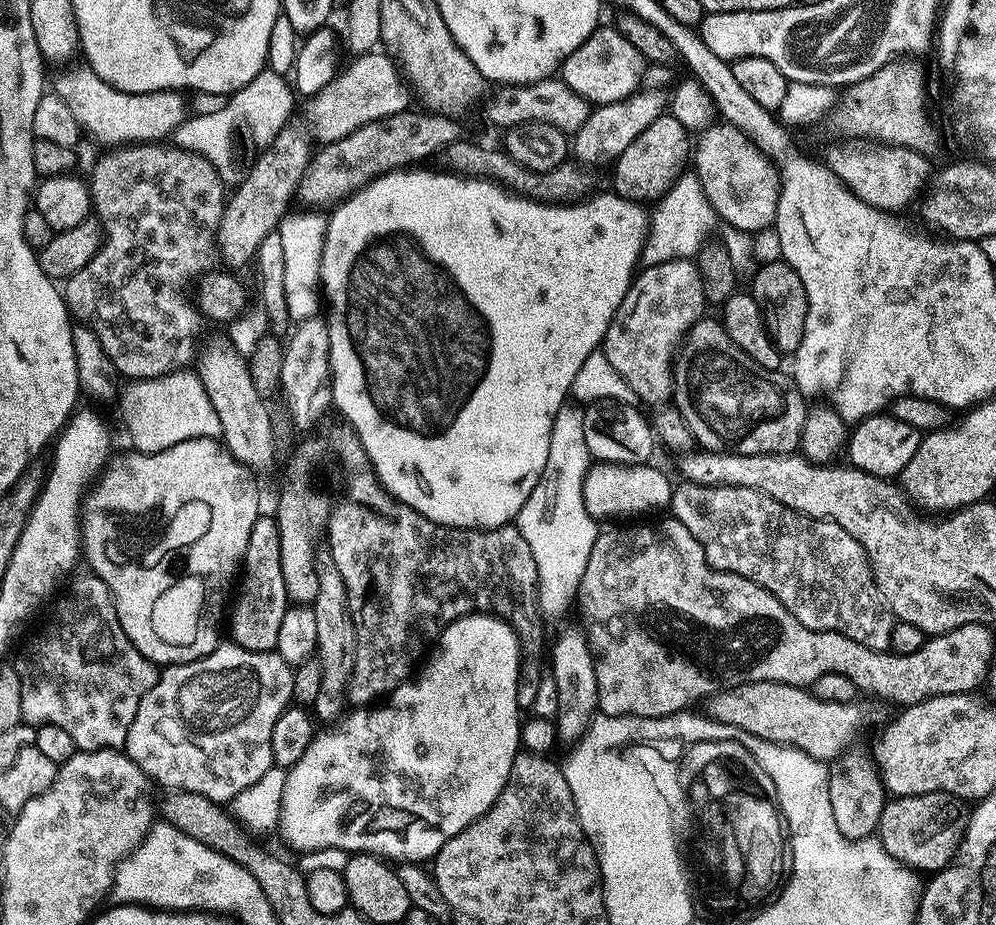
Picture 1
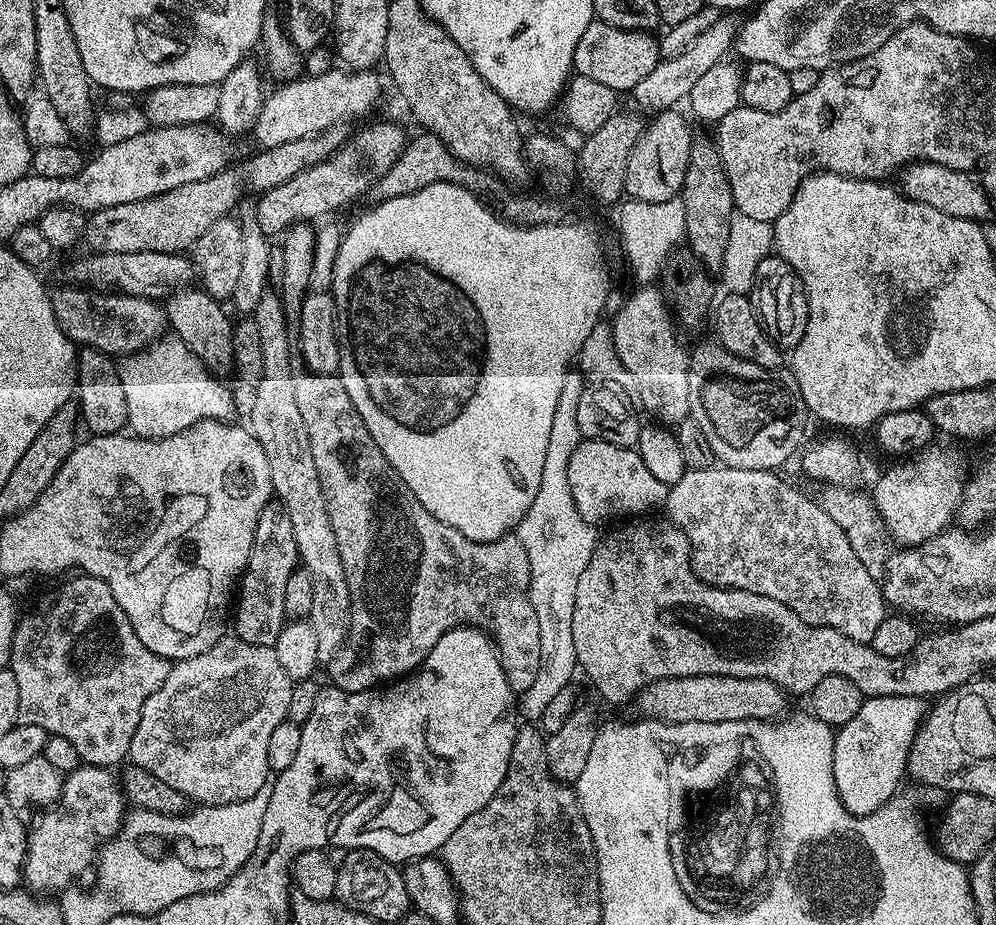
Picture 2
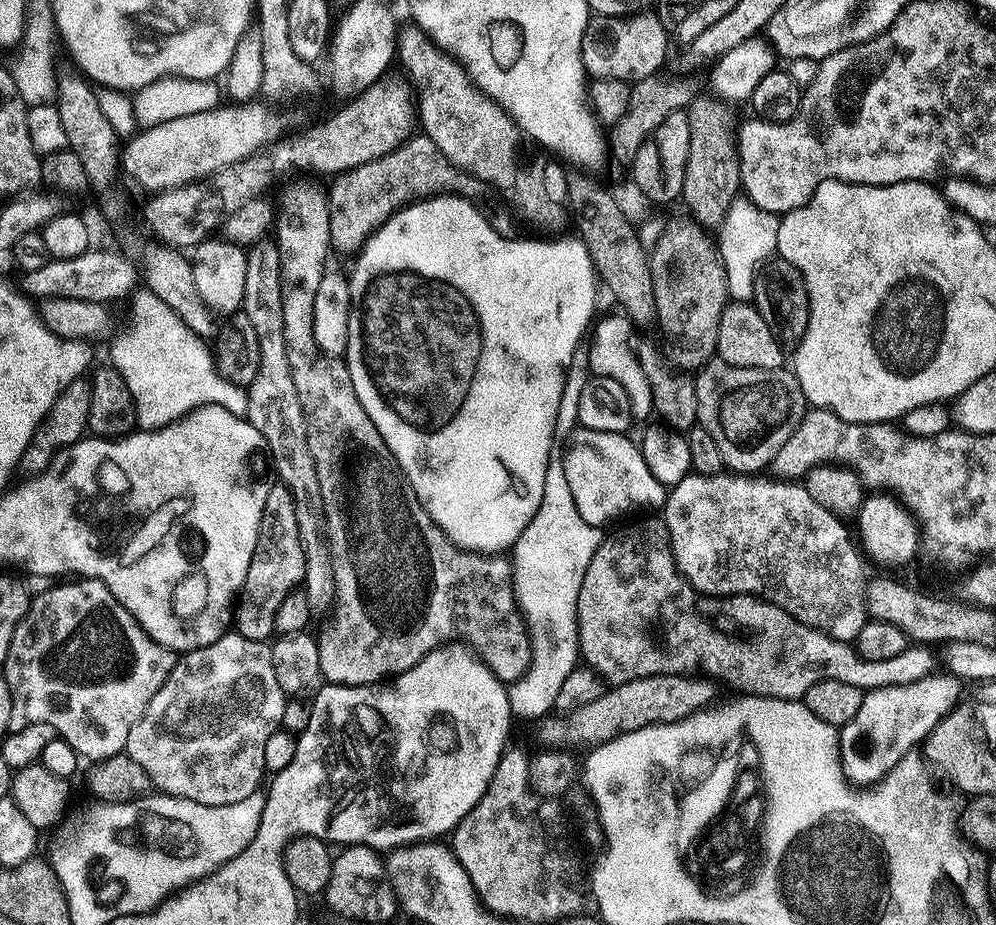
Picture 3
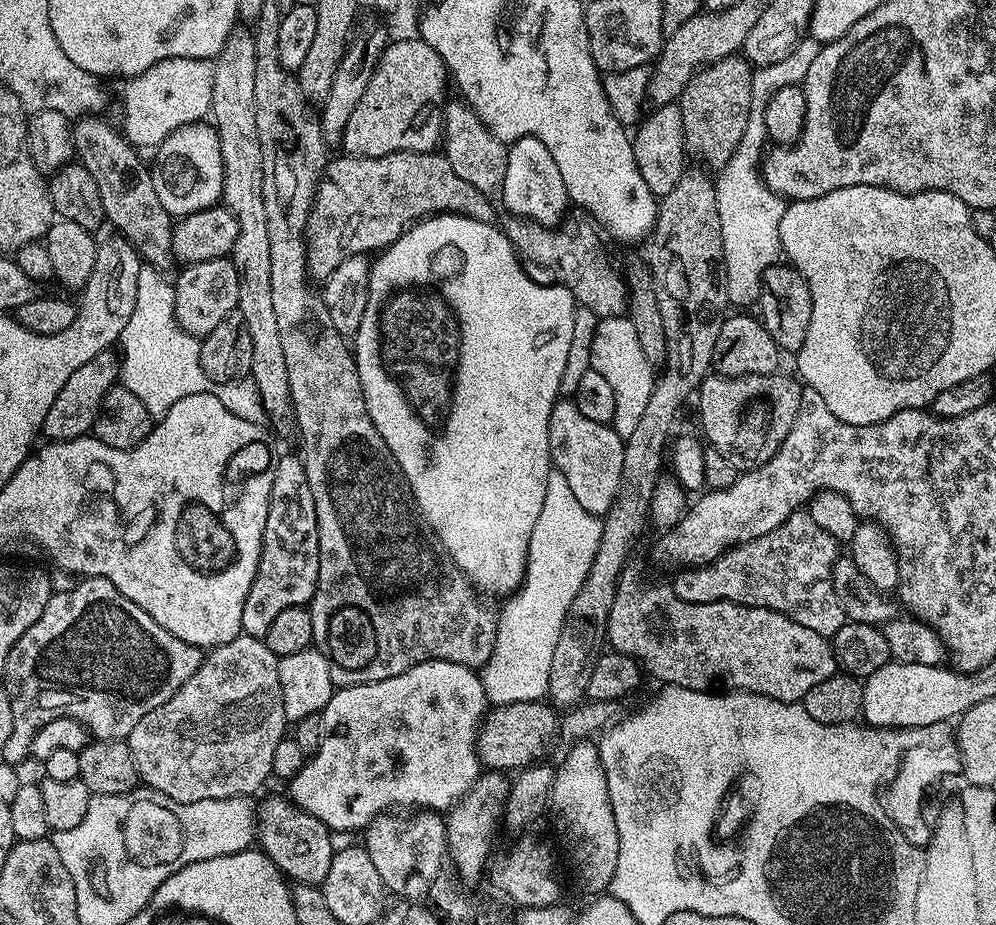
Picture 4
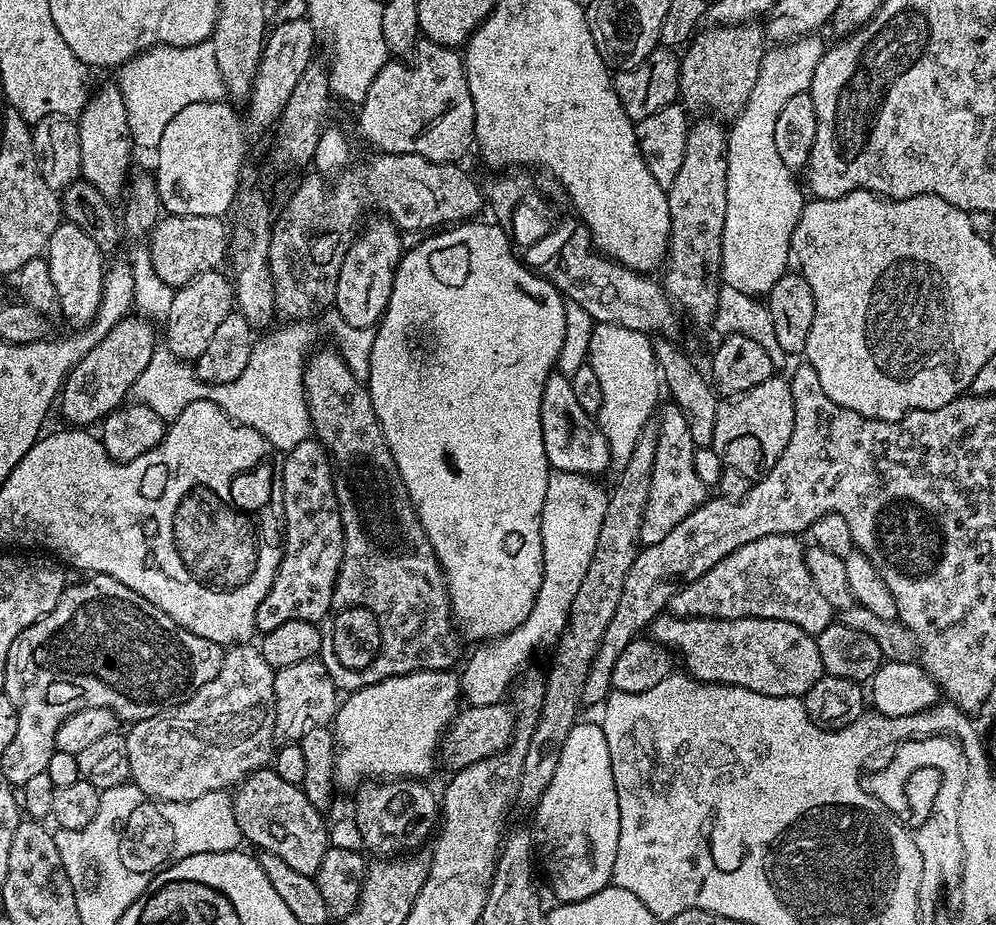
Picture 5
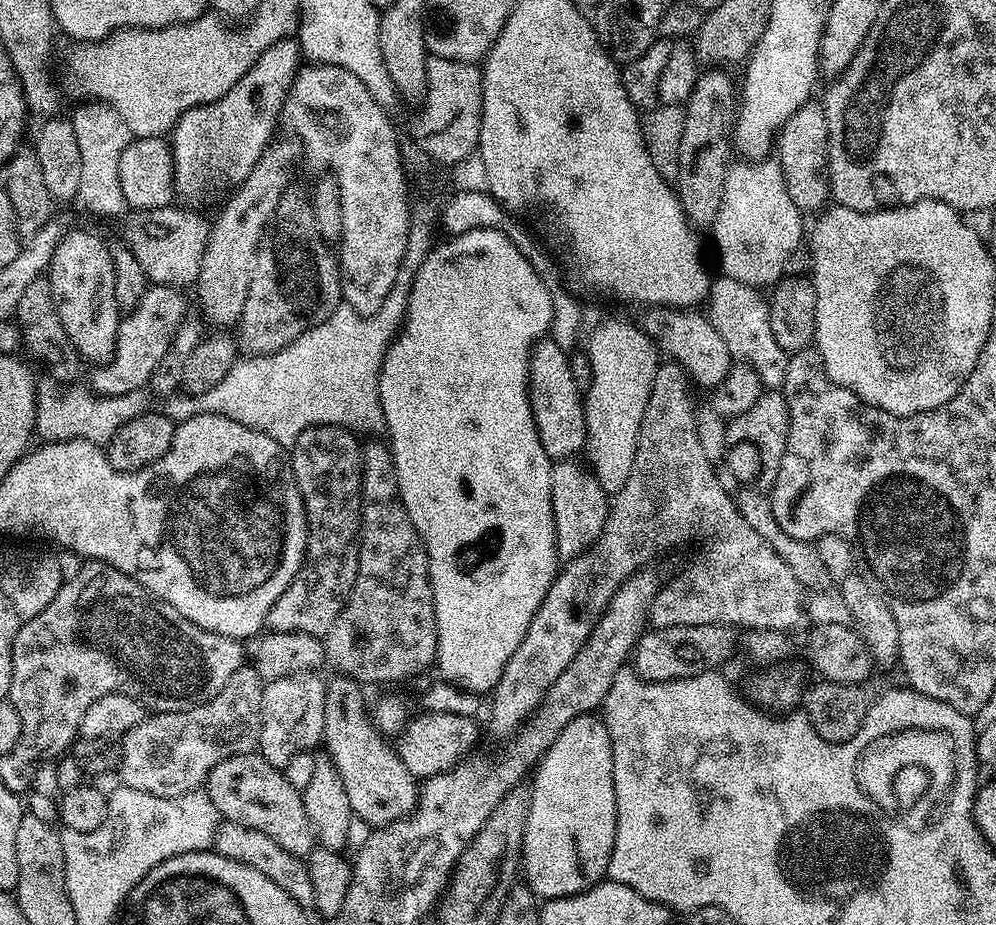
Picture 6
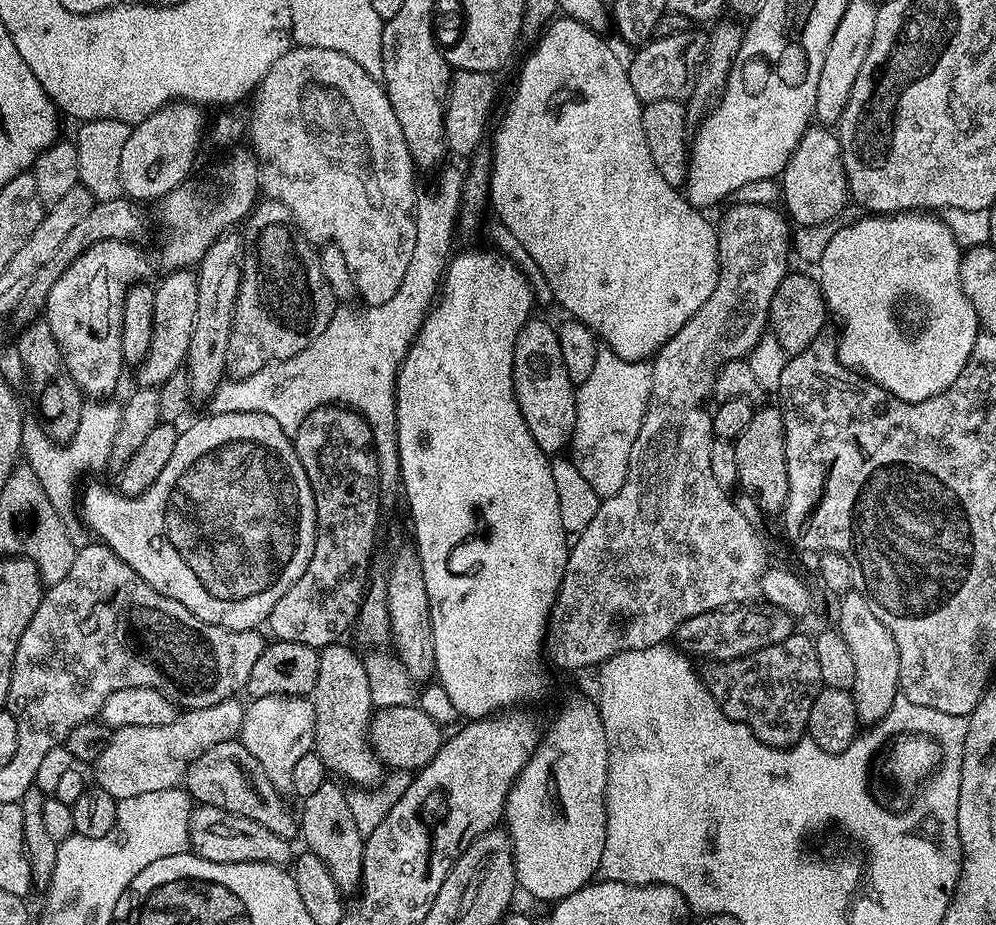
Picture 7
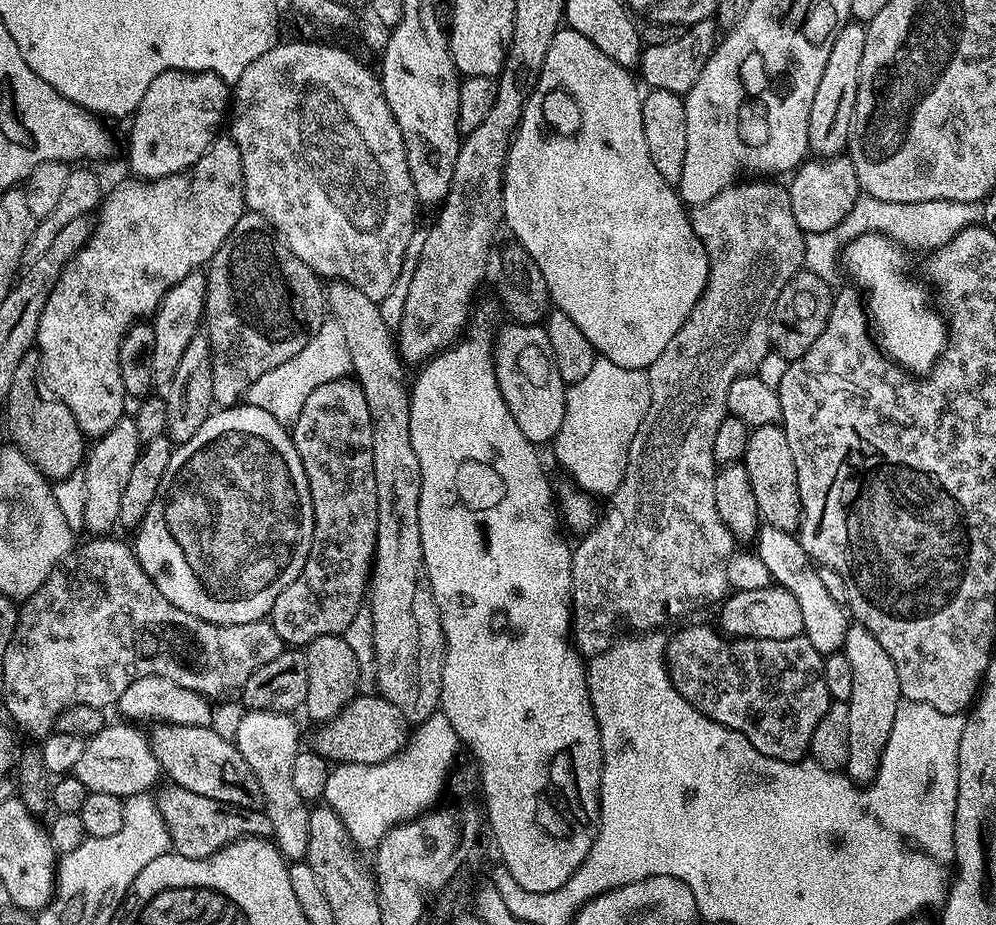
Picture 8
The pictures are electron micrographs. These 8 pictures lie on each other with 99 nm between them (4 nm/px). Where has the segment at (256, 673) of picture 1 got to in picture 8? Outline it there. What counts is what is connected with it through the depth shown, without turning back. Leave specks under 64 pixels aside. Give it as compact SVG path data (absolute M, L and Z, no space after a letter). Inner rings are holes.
M119 722L120 724L109 723L104 729L94 737L91 737L85 743L82 750L82 759L78 761L78 766L74 769L74 774L82 786L86 786L89 792L101 792L102 794L114 794L121 798L129 796L139 796L147 793L148 788L156 784L156 779L161 779L162 767L160 759L157 756L156 749L153 748L153 742L147 735L139 732L139 727L133 726L128 722Z

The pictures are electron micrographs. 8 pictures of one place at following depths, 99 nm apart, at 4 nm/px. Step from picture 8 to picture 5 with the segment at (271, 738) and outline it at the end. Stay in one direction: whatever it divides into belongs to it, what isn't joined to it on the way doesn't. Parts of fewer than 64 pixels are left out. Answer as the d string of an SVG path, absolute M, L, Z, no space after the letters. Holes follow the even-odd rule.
M318 658L306 662L294 662L294 666L286 666L276 672L274 678L274 698L276 699L276 717L274 718L274 734L280 742L299 742L302 734L314 730L314 726L328 726L336 719L338 707L338 689L330 678L326 666Z

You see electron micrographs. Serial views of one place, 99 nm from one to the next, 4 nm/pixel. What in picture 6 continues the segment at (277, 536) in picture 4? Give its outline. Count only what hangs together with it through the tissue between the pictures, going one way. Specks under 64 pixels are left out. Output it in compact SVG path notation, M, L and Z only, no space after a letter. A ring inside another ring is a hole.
M319 424L302 430L302 434L298 434L298 442L292 444L292 473L304 499L304 513L308 519L308 545L304 551L304 564L298 574L292 579L290 586L282 590L274 606L270 606L267 627L273 632L301 632L321 638L327 636L338 614L344 609L350 590L354 590L360 553L360 491L364 473L362 444L356 439L358 436L355 431L339 428L337 424Z

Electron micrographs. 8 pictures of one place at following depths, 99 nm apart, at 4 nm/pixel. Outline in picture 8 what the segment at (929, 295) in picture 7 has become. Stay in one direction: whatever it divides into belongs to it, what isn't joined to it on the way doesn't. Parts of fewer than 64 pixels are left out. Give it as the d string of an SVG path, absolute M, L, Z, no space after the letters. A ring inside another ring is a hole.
M867 233L849 241L842 249L842 264L852 275L851 283L866 293L867 316L881 352L909 374L928 374L944 354L950 340L946 320L928 305L924 288L908 276L905 249L889 236ZM865 288L865 290L864 290ZM900 322L900 324L895 324Z

